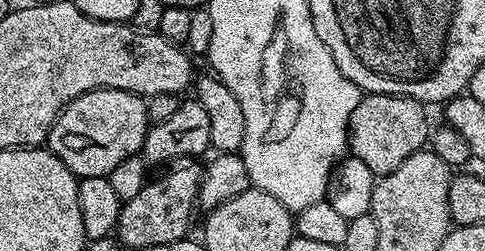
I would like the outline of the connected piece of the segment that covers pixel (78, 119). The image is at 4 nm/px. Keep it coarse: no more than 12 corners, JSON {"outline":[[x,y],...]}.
{"outline":[[93,90],[67,104],[48,148],[75,178],[141,151],[145,97]]}

